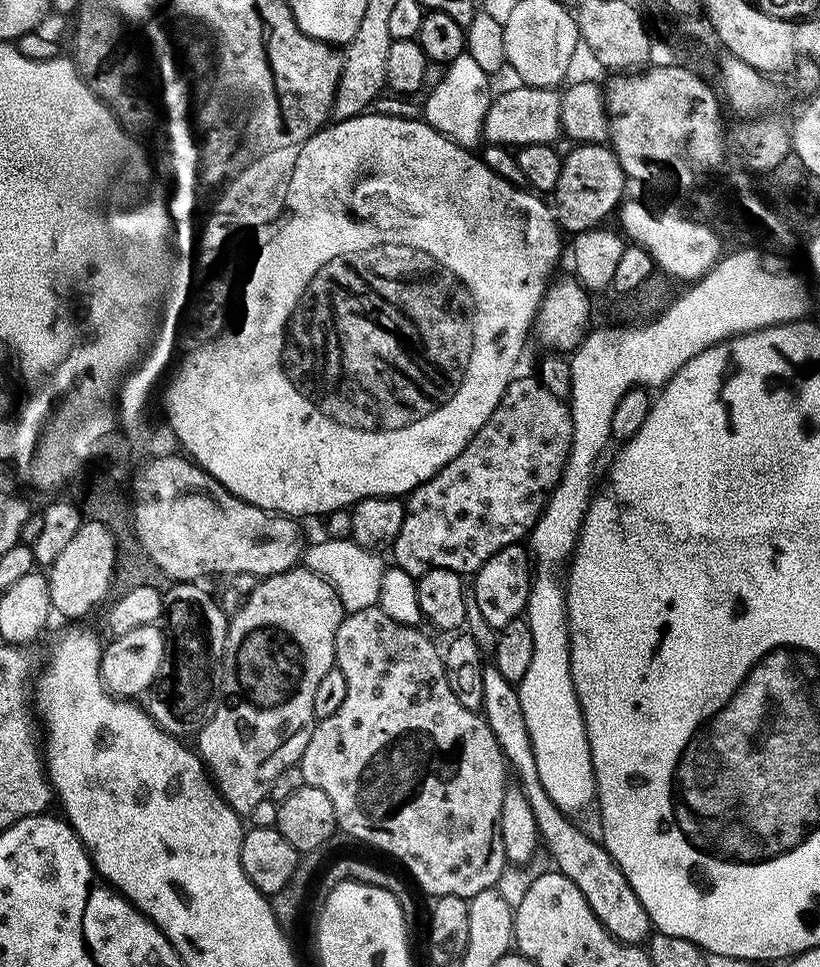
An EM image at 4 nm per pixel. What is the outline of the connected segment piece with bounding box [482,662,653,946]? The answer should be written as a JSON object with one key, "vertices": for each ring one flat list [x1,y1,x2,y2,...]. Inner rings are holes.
{"vertices":[[488,662,482,670,482,715,484,721,490,726,498,746,502,750,507,767,511,775,518,781,520,792,530,802,530,810,534,813,534,822,539,839,548,847,552,855,555,871,560,872,578,890,582,890,582,898,590,902,590,910,606,926,616,940,624,944,643,945,651,936,653,927,650,914,638,902,638,894,626,882,626,874,614,862,614,858,606,851,599,839,591,840,578,825,575,819,570,818,569,813,556,807,556,803,546,794,546,788,542,786,542,778,538,778,538,762,534,762,534,750,532,739,526,730,526,718,522,714,522,702,517,685,506,682,502,674,498,674,495,664]]}

